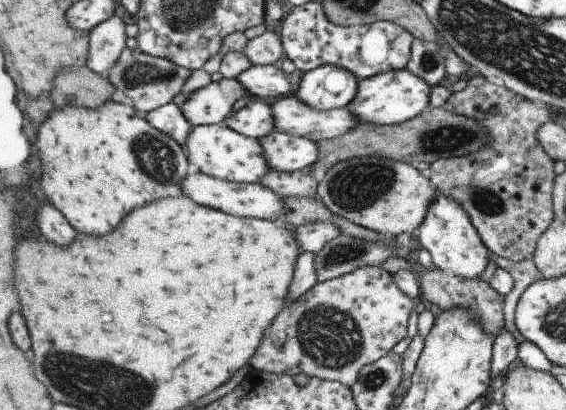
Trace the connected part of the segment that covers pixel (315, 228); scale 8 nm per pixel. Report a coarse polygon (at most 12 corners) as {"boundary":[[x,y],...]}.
{"boundary":[[331,221],[305,223],[295,231],[301,251],[317,254],[341,235]]}

